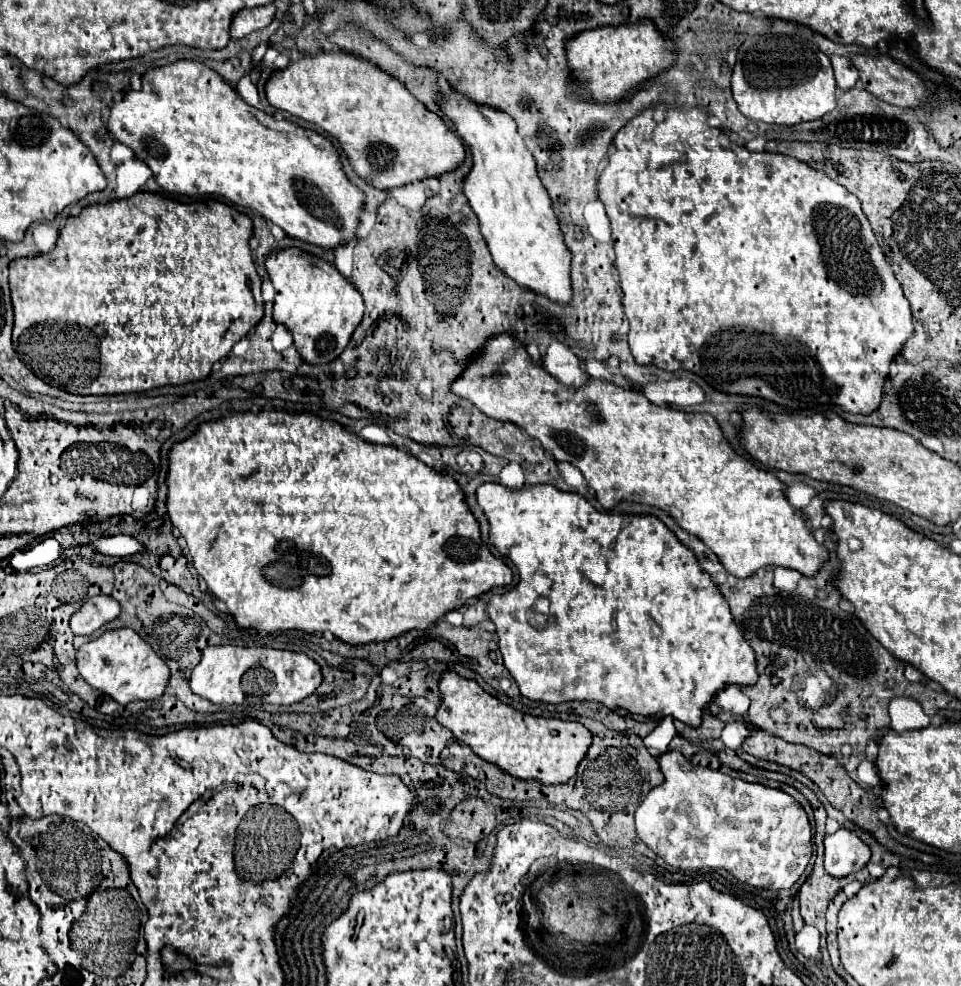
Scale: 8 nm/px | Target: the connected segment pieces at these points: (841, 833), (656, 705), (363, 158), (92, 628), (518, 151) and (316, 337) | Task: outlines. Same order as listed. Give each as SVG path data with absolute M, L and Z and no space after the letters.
M839 829L825 837L825 871L829 875L845 877L865 867L869 859L869 847L851 831Z
M483 483L477 487L477 505L483 509L487 521L489 521L489 539L495 545L495 549L501 555L511 555L513 565L519 571L519 583L507 591L493 595L487 603L487 615L495 625L497 645L503 655L505 667L515 679L519 691L523 697L533 701L545 701L545 703L563 703L563 701L597 701L603 703L609 709L625 709L631 715L661 719L661 717L673 717L679 719L691 727L697 727L701 723L701 715L709 701L715 697L715 693L729 685L753 685L757 681L755 671L755 655L749 645L745 645L745 639L735 627L733 617L729 613L729 605L719 595L719 589L715 583L711 583L711 577L699 567L697 557L693 551L689 551L685 545L679 543L679 539L653 515L627 515L627 513L601 513L597 511L585 497L561 491L553 485L525 485L521 489L509 489L501 483Z
M321 51L273 71L265 83L265 95L273 107L289 111L337 139L355 173L375 189L439 177L465 159L461 139L437 113L417 101L397 77L345 51Z
M111 595L91 597L71 617L71 631L75 635L93 635L103 625L111 623L119 615L119 603Z
M439 91L439 109L453 121L457 135L469 147L473 167L463 181L463 193L481 221L481 233L501 267L513 281L557 303L569 303L571 253L563 243L559 221L551 211L551 199L537 177L535 159L517 133L513 117L489 103L477 103L463 91Z
M299 247L269 253L265 257L265 269L275 289L273 319L291 331L299 355L309 363L329 363L337 359L363 317L363 297L357 287L331 263Z

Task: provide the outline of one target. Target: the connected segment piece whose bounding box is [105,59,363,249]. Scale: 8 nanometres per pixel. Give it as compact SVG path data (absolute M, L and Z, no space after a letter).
M179 59L163 67L147 69L141 85L139 91L129 89L121 101L111 103L105 123L113 139L133 149L135 157L147 163L159 187L175 195L225 197L273 221L289 237L325 249L355 239L363 193L345 177L339 155L329 139L287 119L281 121L281 131L275 131L277 123L271 115L247 105L221 75L197 61Z

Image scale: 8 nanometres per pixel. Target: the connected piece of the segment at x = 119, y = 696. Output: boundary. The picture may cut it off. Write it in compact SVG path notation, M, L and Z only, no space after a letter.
M133 629L105 631L101 637L91 639L83 647L79 647L77 669L91 687L111 695L121 705L127 705L137 699L159 699L169 683L169 669L165 661L151 649L147 641L133 633Z

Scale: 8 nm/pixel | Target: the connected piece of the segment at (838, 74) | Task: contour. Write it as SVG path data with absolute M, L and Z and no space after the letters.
M831 55L831 65L833 65L833 71L835 71L835 81L837 81L839 89L849 89L857 83L857 79L859 79L857 69L849 63L847 57Z

